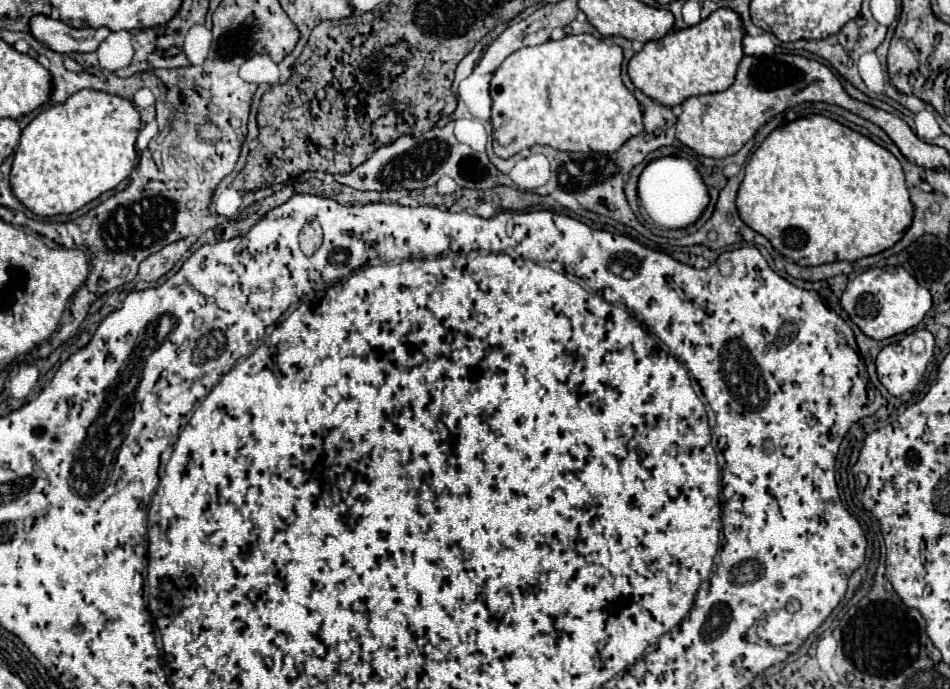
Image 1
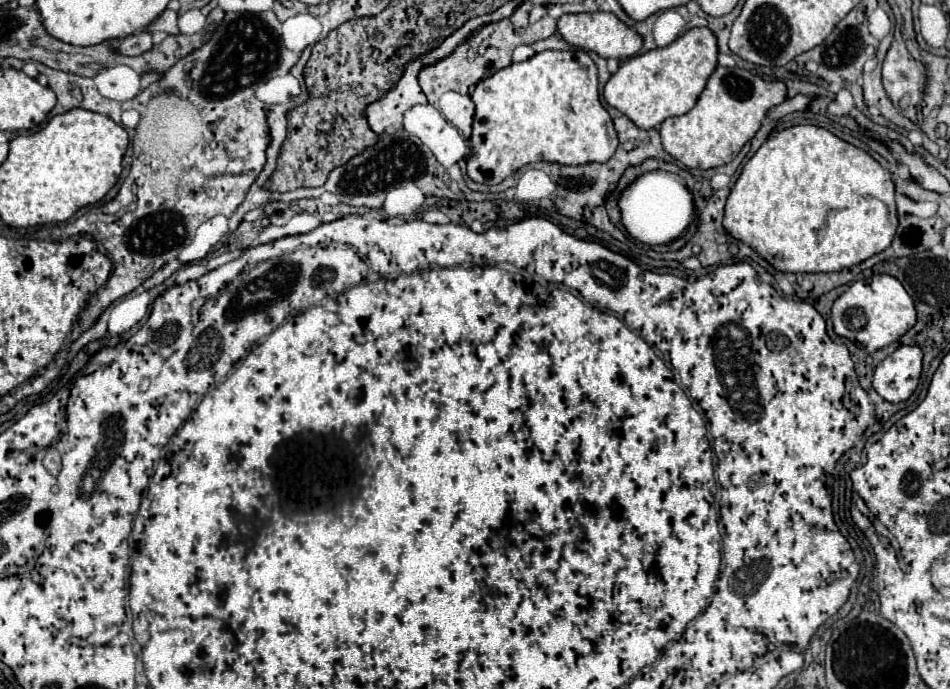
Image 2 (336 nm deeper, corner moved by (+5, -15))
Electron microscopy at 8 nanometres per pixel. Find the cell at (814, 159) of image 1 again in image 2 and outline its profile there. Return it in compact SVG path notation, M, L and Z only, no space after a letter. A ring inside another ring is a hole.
M815 125L771 135L735 181L723 227L777 271L827 273L853 267L885 251L897 231L891 173L869 153Z

